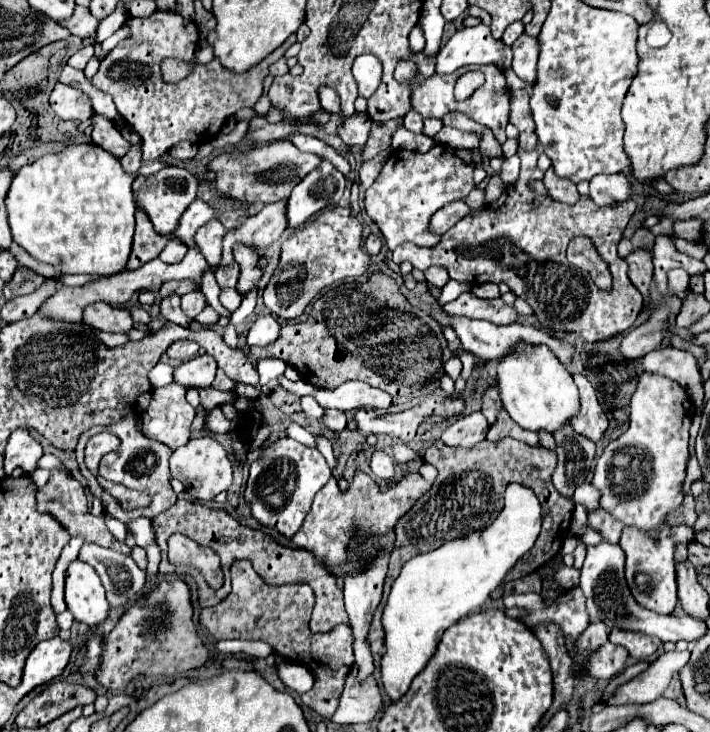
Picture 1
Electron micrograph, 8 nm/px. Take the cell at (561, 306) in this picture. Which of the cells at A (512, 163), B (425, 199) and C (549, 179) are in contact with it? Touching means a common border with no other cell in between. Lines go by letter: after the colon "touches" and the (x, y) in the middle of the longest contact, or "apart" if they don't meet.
A: touches (518, 172)
B: touches (435, 244)
C: touches (563, 201)

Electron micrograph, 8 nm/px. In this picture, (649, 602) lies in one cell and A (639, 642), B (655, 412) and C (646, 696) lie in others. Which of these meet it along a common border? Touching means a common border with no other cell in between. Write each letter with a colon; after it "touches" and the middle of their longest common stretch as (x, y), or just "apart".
A: apart
B: touches (645, 531)
C: apart

